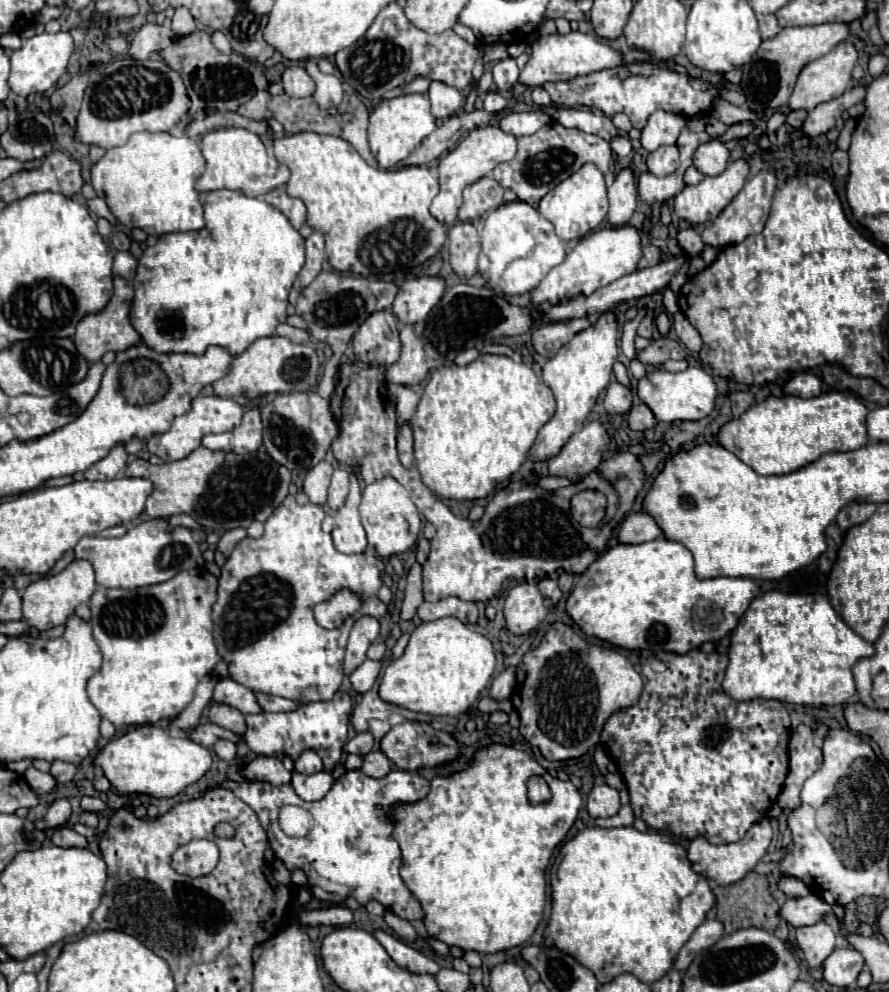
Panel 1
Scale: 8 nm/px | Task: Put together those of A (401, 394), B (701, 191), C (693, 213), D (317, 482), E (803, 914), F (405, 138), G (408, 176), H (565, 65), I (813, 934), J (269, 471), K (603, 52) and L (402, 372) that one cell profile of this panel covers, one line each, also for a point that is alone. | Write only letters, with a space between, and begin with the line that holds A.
A
B C
D
E
F
G
H K
I
J
L

